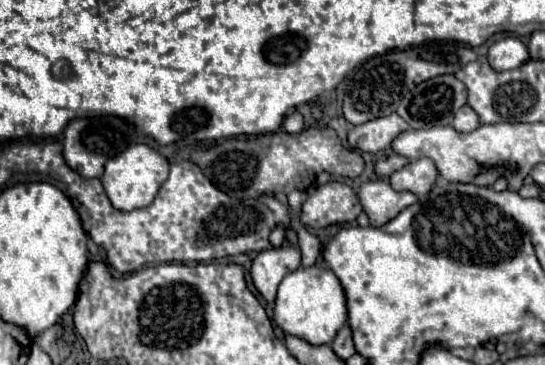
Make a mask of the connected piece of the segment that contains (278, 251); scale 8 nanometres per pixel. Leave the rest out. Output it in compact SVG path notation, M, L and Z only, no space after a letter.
M280 246L262 250L250 268L254 286L268 304L276 300L276 288L280 280L300 266L300 250L294 246Z

